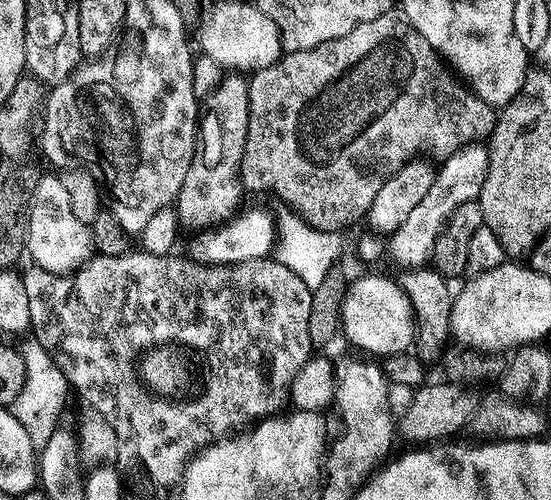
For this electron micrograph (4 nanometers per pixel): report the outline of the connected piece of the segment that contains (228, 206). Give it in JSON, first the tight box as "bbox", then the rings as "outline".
{"bbox":[177,74,249,226],"outline":[[[227,74],[220,79],[219,85],[206,97],[205,111],[199,121],[199,138],[197,151],[189,170],[185,174],[185,182],[181,182],[179,199],[177,201],[177,215],[180,225],[217,226],[231,219],[240,211],[239,195],[244,195],[244,188],[239,182],[239,166],[245,154],[245,138],[249,134],[249,80],[243,74]]]}

